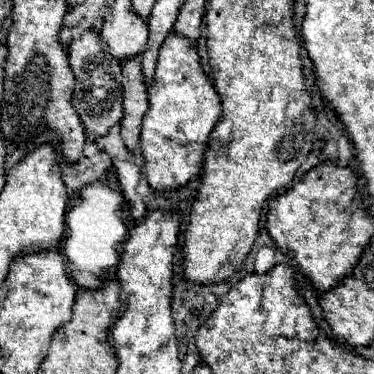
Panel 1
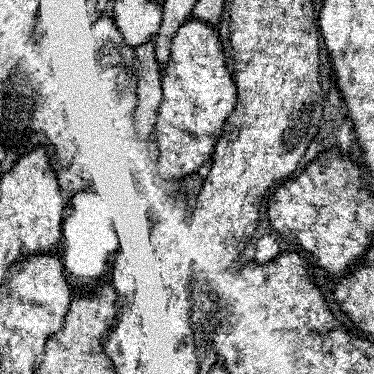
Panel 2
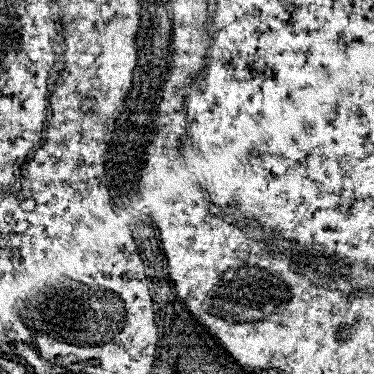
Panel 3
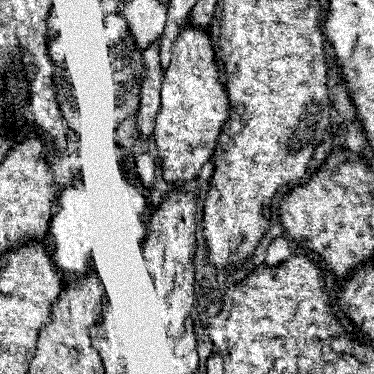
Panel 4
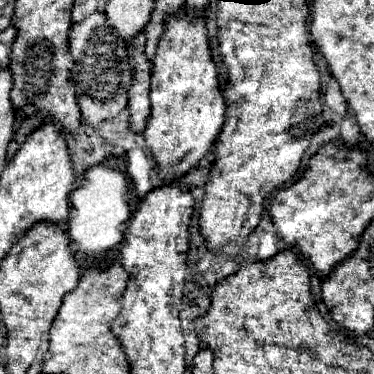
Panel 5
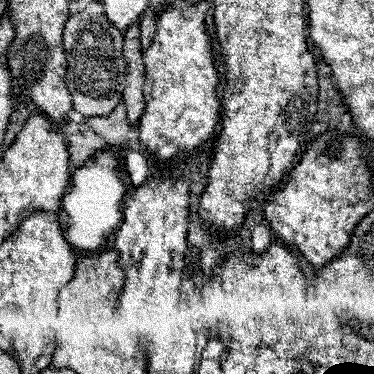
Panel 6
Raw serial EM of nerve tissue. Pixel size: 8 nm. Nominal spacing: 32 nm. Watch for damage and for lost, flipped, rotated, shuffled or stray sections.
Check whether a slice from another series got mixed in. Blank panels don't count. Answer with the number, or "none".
3

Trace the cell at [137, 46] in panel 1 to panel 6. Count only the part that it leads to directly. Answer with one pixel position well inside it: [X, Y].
[125, 0]

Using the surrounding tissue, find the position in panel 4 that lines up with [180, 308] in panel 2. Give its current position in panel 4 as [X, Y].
[182, 299]

